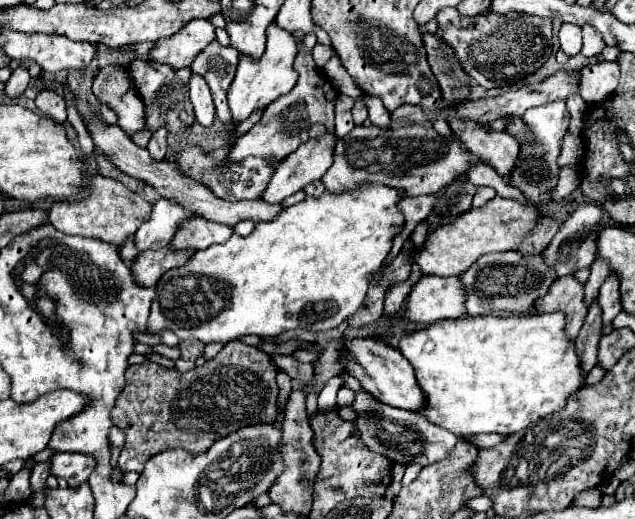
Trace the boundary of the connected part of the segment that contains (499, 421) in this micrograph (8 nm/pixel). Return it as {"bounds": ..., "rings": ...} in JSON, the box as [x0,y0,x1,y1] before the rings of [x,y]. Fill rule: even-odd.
{"bounds":[400,313,586,437],"rings":[[[542,313],[536,317],[470,317],[442,319],[428,329],[414,331],[400,339],[402,355],[412,363],[420,389],[426,393],[426,409],[422,411],[432,423],[446,427],[454,435],[472,437],[478,433],[516,433],[528,423],[550,415],[566,405],[566,401],[586,385],[574,341],[564,333],[566,315]]]}

